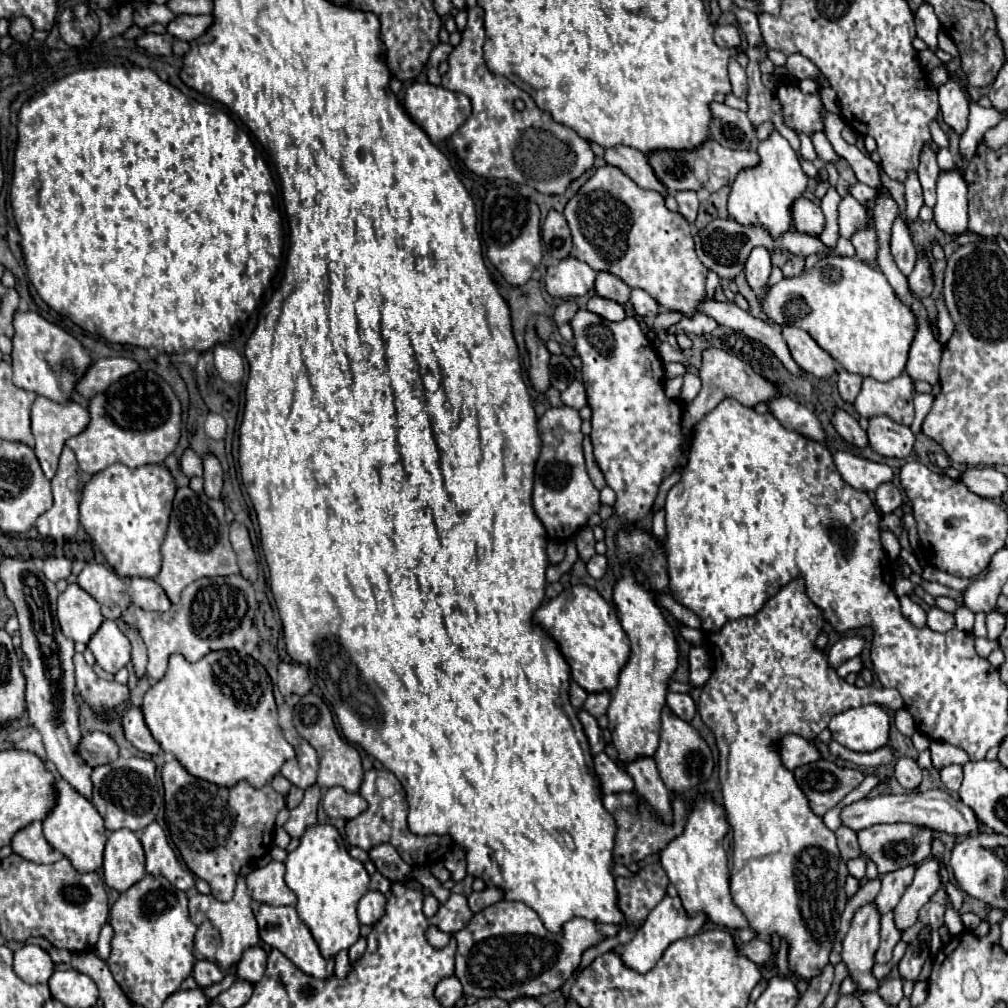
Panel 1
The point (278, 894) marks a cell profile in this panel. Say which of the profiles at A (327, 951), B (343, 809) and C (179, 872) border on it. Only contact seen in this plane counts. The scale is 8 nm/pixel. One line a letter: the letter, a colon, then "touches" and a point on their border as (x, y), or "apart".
A: touches (288, 886)
B: apart
C: apart

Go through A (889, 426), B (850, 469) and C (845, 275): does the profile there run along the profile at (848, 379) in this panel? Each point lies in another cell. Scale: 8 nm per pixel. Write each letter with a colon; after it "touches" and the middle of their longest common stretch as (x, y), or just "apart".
A: apart
B: apart
C: touches (850, 371)

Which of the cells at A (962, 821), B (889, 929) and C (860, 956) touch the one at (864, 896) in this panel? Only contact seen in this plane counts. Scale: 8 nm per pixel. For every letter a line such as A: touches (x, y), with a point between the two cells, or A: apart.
A: apart
B: apart
C: touches (856, 909)

